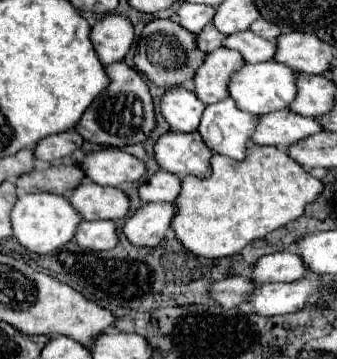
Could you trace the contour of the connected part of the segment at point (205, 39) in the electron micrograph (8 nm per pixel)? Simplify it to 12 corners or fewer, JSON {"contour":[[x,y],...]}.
{"contour":[[210,24],[198,34],[204,54],[220,48],[226,34]]}

